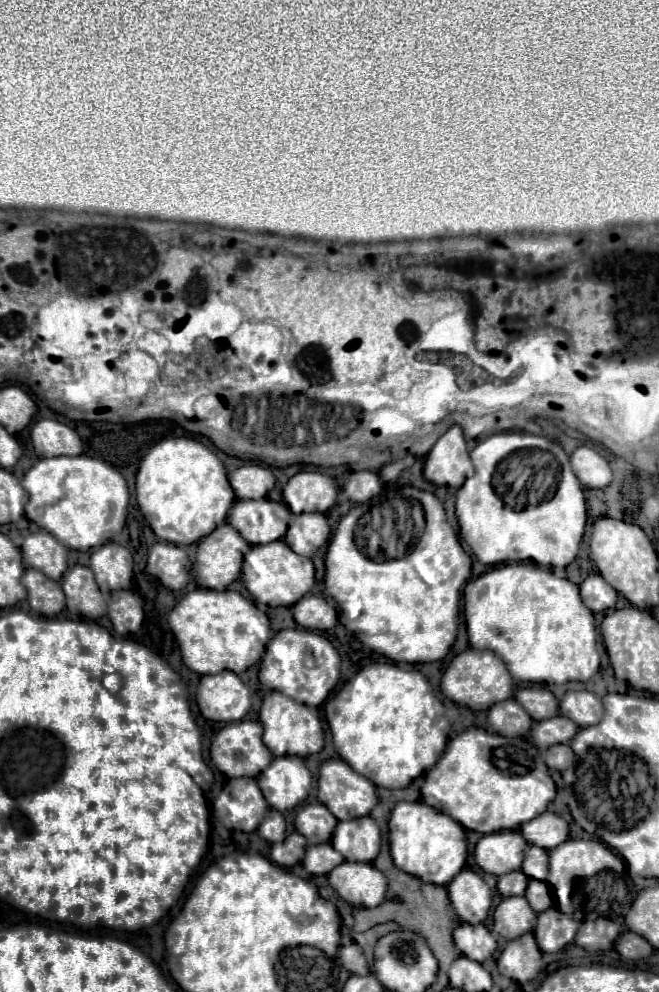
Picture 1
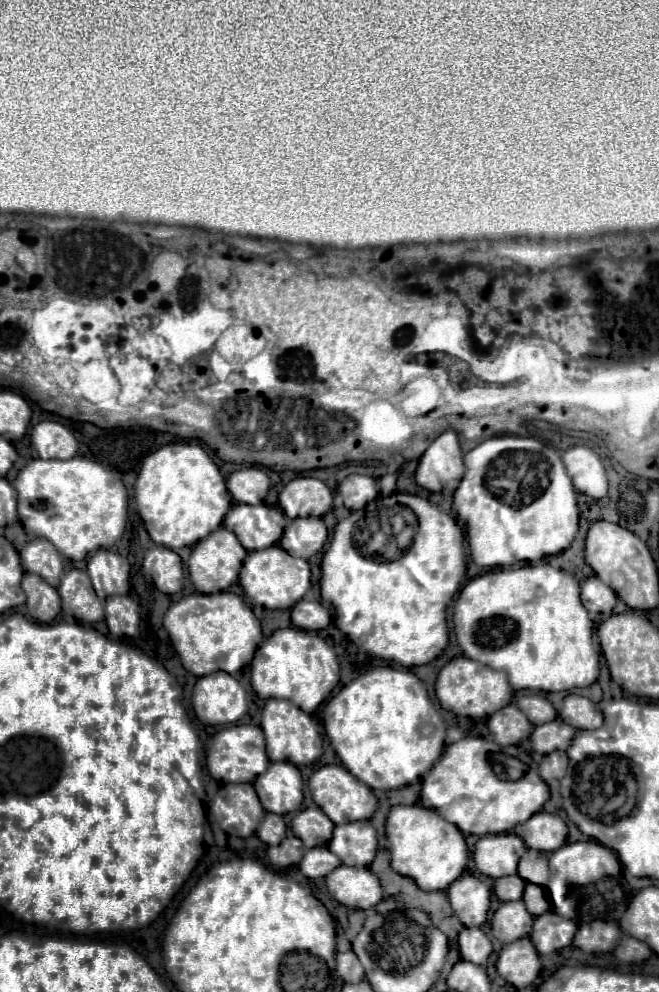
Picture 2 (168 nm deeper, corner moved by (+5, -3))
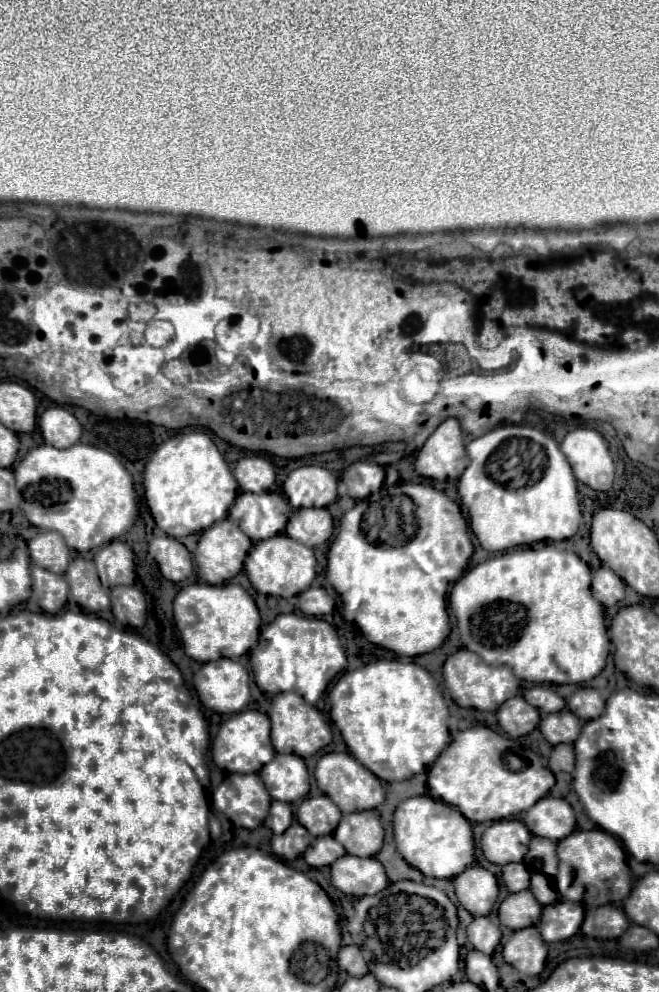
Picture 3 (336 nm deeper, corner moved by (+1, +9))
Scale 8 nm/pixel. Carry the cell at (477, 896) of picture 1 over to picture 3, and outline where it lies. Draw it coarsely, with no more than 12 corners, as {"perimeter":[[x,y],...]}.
{"perimeter":[[469,866],[453,884],[473,916],[487,916],[499,896],[497,878]]}

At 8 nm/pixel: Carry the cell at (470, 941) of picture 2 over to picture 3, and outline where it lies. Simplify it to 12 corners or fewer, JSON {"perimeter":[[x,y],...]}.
{"perimeter":[[475,918],[467,938],[475,950],[493,954],[501,930],[489,918]]}

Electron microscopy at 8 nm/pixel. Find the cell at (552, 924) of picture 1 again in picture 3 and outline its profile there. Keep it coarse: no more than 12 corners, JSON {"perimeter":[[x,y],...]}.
{"perimeter":[[559,900],[543,908],[539,922],[547,944],[579,932],[583,904]]}

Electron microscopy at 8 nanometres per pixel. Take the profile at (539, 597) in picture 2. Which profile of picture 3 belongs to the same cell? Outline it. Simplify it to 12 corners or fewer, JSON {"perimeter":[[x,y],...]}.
{"perimeter":[[535,542],[477,564],[449,606],[465,648],[533,684],[609,656],[577,554]]}

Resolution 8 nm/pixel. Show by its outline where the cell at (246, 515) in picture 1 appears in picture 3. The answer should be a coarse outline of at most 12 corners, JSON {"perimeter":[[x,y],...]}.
{"perimeter":[[243,492],[229,518],[253,540],[283,534],[283,494]]}

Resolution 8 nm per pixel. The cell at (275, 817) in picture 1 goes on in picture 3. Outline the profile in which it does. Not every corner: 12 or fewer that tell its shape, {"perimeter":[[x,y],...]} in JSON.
{"perimeter":[[273,802],[265,820],[275,834],[283,834],[293,822],[287,802]]}

